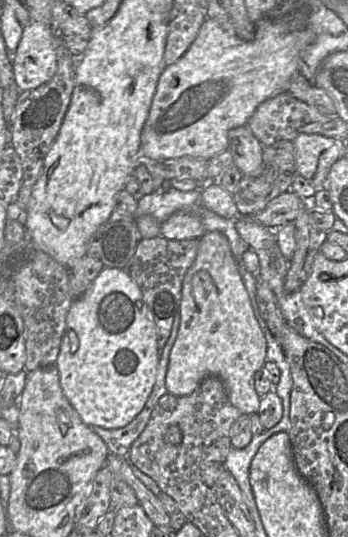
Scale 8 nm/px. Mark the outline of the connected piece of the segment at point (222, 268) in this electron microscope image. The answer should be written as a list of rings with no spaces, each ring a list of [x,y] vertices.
[[[207,232],[199,239],[196,259],[182,283],[179,314],[178,335],[170,351],[166,373],[167,392],[174,396],[190,395],[206,377],[213,375],[221,379],[231,404],[243,415],[257,414],[261,398],[255,390],[255,375],[267,361],[267,342],[254,315],[238,262],[222,233]]]

